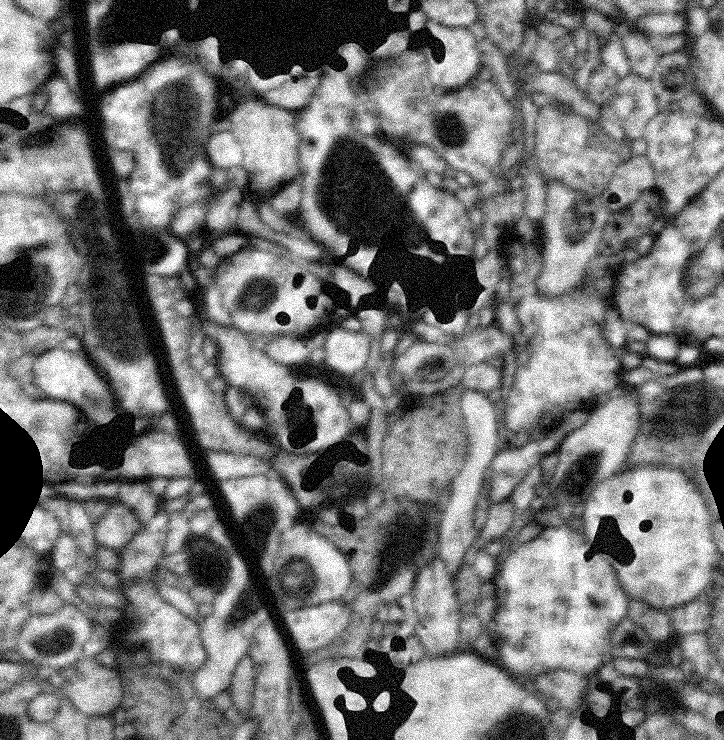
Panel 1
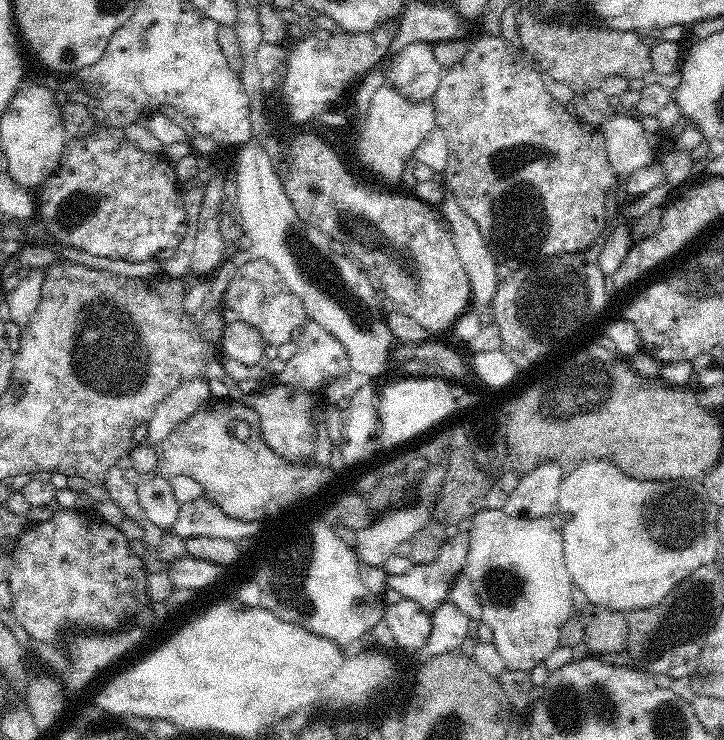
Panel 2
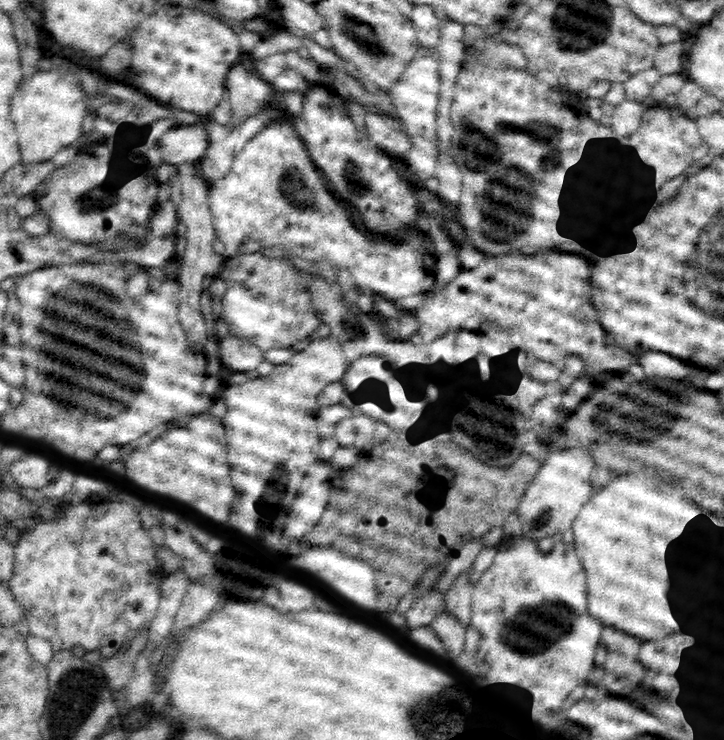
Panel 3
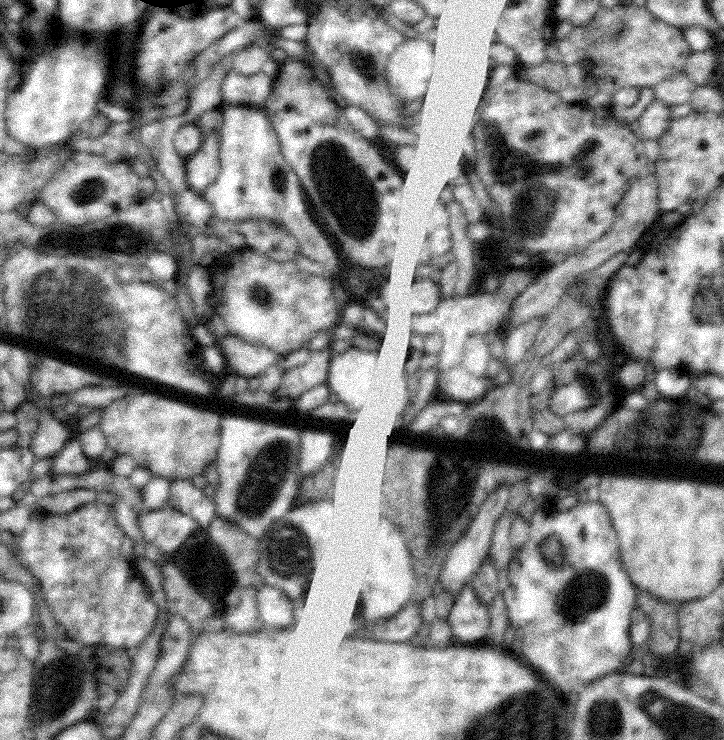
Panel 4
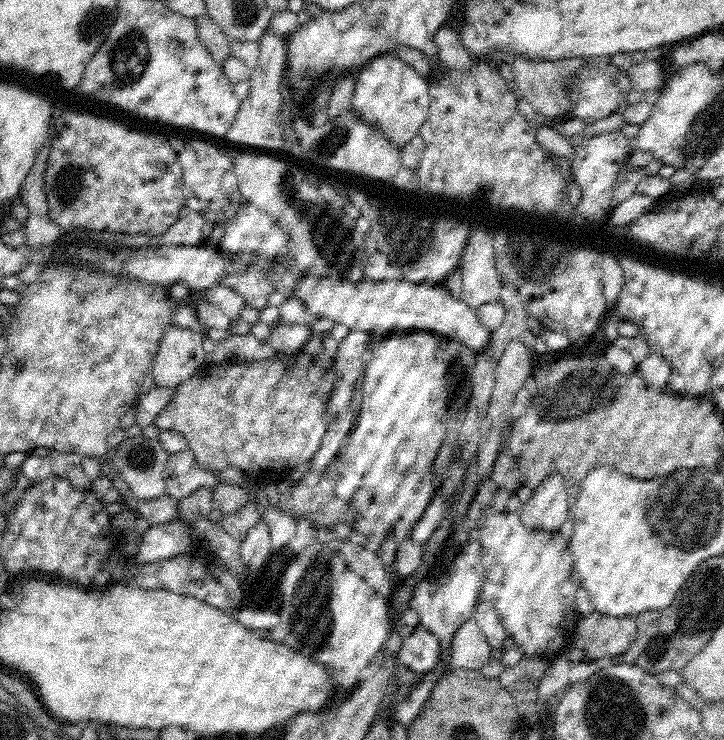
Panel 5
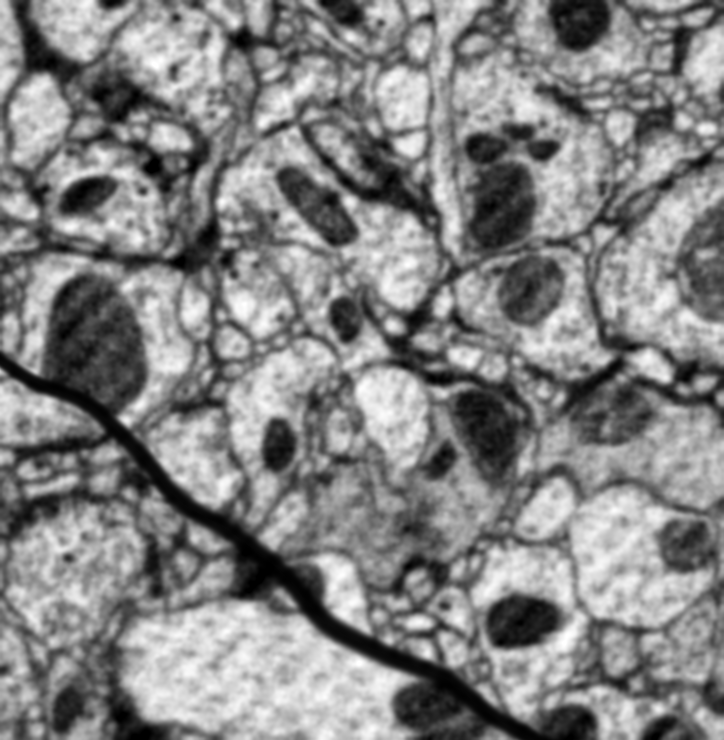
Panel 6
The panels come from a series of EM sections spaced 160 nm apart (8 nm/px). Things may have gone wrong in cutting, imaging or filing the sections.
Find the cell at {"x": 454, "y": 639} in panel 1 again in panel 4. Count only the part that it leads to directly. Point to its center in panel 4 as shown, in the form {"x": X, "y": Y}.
{"x": 470, "y": 621}

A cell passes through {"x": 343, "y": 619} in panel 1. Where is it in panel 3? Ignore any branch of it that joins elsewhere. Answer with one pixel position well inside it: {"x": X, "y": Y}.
{"x": 295, "y": 595}

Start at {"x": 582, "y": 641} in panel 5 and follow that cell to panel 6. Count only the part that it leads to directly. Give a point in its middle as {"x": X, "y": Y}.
{"x": 619, "y": 658}

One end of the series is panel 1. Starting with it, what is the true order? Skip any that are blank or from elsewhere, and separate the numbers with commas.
1, 4, 3, 6, 2, 5

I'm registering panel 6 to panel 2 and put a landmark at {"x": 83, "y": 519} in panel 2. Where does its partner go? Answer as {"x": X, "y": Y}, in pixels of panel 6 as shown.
{"x": 85, "y": 490}

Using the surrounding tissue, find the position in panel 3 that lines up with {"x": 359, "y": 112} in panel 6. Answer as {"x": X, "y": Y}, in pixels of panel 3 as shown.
{"x": 358, "y": 114}

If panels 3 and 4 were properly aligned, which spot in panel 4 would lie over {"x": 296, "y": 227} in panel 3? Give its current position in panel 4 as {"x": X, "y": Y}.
{"x": 288, "y": 225}

